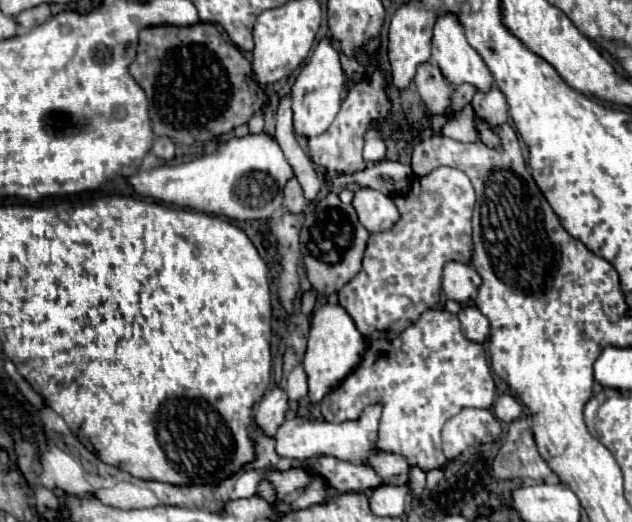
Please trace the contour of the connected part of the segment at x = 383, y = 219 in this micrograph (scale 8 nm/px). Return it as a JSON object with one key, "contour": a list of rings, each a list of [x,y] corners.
{"contour":[[[357,189],[353,207],[361,225],[369,233],[387,231],[399,221],[399,211],[393,203],[393,197],[387,197],[375,189]]]}

